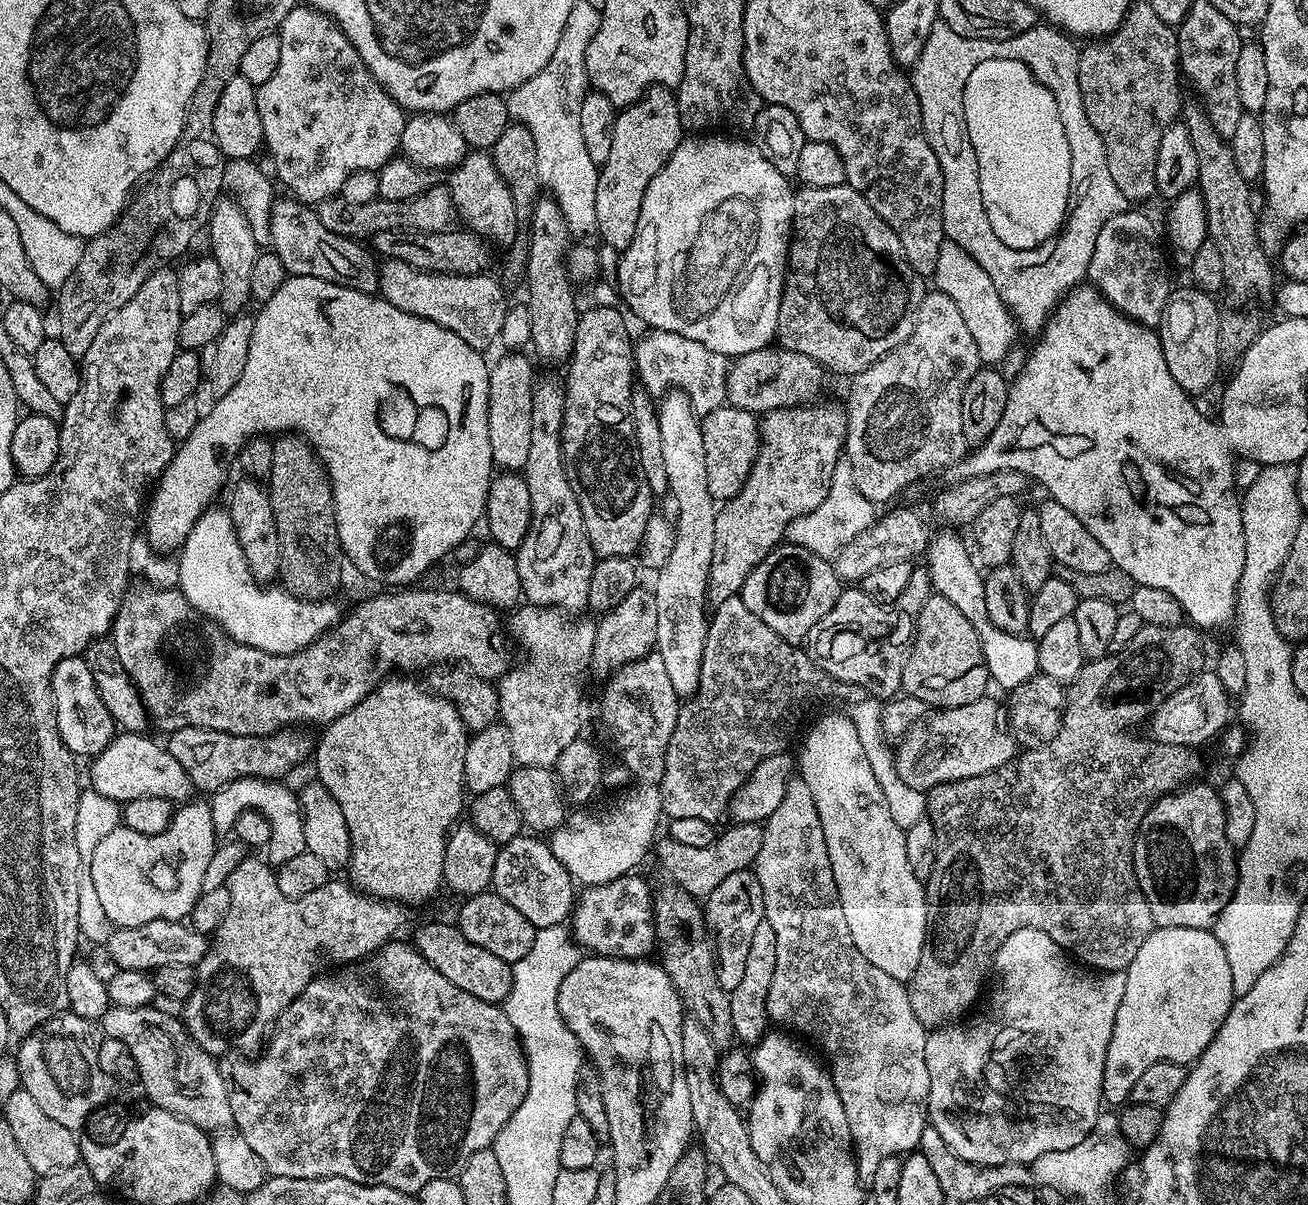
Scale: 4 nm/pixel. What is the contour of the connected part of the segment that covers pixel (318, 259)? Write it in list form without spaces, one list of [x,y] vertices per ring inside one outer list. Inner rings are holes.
[[[277,199],[272,206],[270,214],[270,234],[272,235],[271,251],[282,258],[282,266],[286,266],[289,276],[309,276],[310,278],[322,278],[326,282],[334,282],[338,286],[353,288],[359,292],[380,292],[380,264],[377,257],[361,241],[353,240],[351,236],[339,236],[326,226],[318,218],[318,214],[309,205],[295,199]]]

